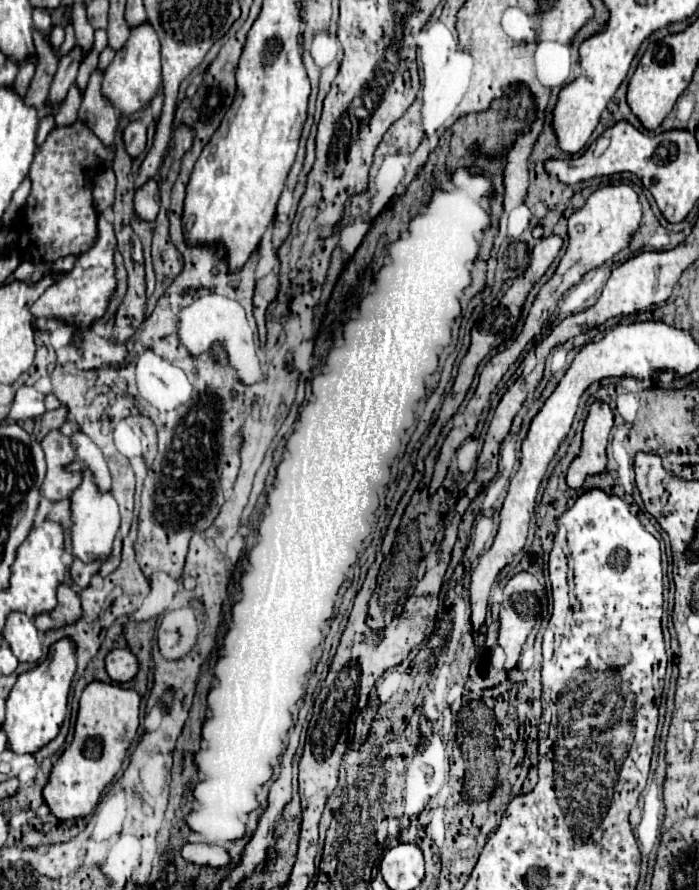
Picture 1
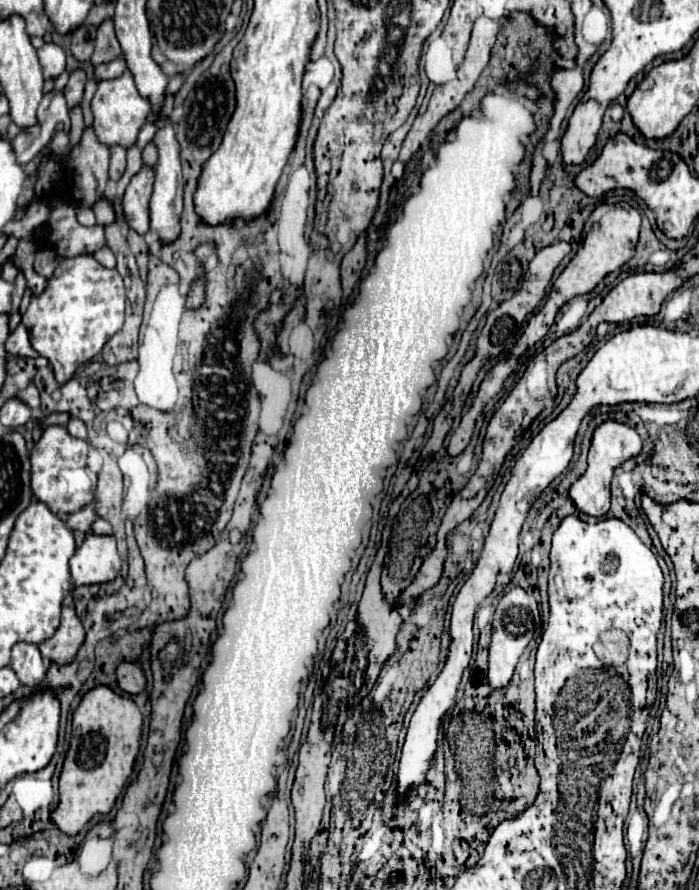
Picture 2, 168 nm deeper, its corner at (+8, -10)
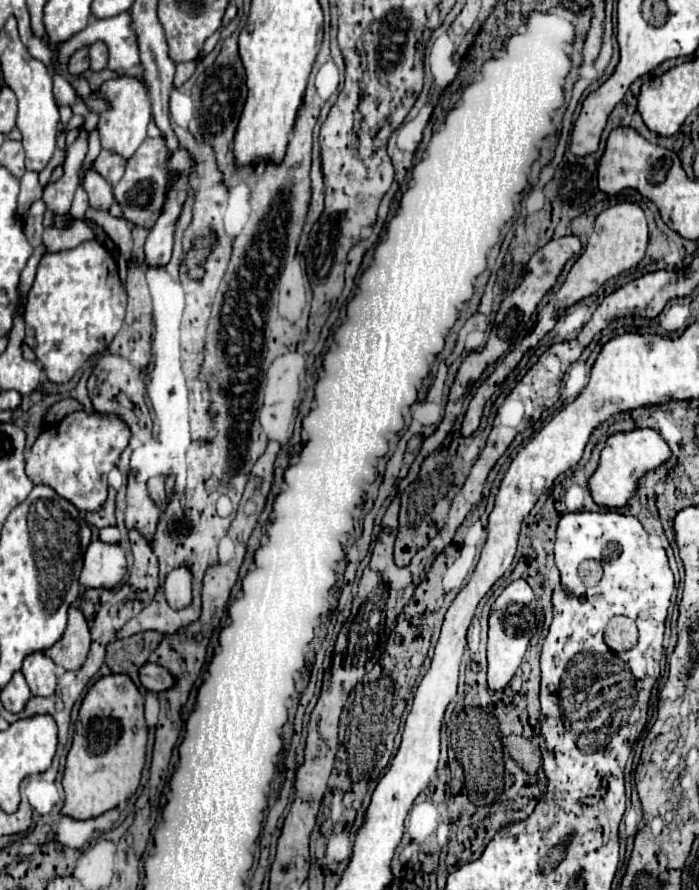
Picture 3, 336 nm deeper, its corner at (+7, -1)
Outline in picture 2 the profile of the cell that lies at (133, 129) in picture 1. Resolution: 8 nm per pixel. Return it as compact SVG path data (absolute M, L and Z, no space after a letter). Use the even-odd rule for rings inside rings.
M112 146L110 154L110 180L118 182L126 170L126 150L120 150L120 146Z

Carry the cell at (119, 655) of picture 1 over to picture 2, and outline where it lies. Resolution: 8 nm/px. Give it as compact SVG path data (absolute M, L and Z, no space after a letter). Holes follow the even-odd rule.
M132 662L120 664L116 670L116 680L118 680L118 686L128 694L140 694L146 690L146 676L138 664L132 664Z

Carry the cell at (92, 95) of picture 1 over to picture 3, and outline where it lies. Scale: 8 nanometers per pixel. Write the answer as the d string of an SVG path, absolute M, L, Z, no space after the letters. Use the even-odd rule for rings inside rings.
M93 167L87 169L85 177L81 179L81 187L89 195L89 205L95 209L109 209L113 203L113 189L111 183L105 181Z

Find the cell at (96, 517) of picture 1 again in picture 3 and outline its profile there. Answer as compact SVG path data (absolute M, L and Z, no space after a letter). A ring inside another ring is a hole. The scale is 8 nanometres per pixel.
M91 541L83 557L79 583L83 587L115 587L125 575L125 553L117 543Z

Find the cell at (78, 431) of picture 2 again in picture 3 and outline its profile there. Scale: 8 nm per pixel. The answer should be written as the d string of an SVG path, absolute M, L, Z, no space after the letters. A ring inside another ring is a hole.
M87 369L87 371L83 373L83 377L81 377L81 381L77 383L77 387L71 391L71 397L77 399L77 401L83 405L83 411L85 411L85 413L91 413L91 411L93 411L91 401L89 401L89 397L87 397L87 387L85 387L85 381L87 381L89 373L91 373L91 369Z

